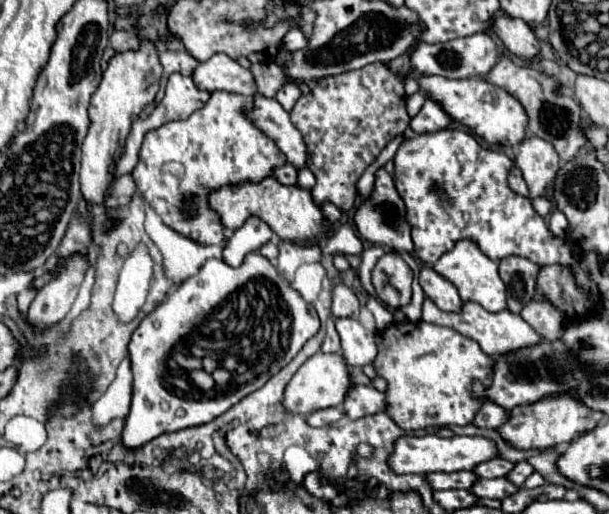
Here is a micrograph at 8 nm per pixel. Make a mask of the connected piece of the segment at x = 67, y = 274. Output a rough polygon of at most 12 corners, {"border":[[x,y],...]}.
{"border":[[72,256],[38,290],[32,328],[48,330],[70,312],[88,266]]}

